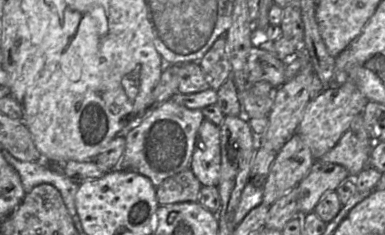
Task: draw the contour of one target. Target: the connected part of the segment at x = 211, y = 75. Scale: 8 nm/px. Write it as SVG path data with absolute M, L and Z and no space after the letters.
M226 35L219 37L199 61L209 88L218 90L231 77L231 65L226 53Z

